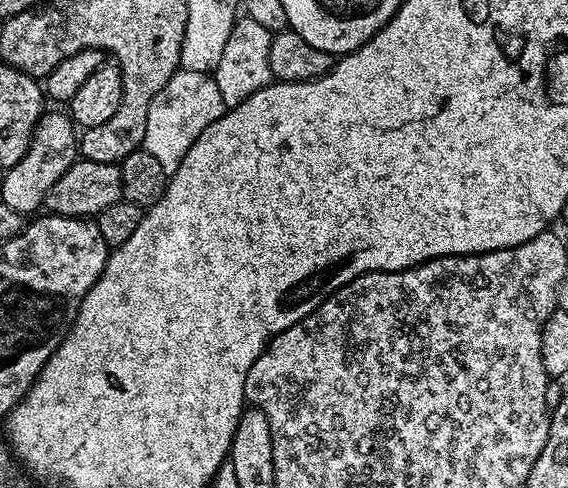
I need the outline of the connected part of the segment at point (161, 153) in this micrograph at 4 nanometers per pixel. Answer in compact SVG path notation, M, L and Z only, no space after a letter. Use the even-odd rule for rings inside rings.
M180 68L150 102L143 148L156 157L165 173L170 175L176 171L181 158L189 151L189 146L213 121L219 120L226 110L223 96L212 74Z

